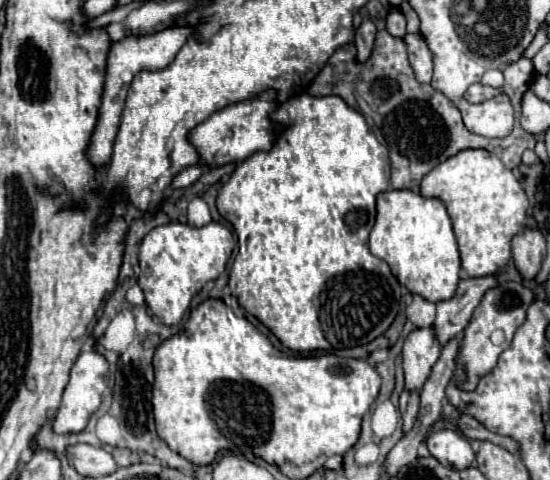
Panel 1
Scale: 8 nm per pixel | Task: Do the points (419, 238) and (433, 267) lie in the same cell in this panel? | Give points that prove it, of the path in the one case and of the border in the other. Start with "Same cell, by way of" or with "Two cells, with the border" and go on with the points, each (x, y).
Same cell, by way of (425, 251)

